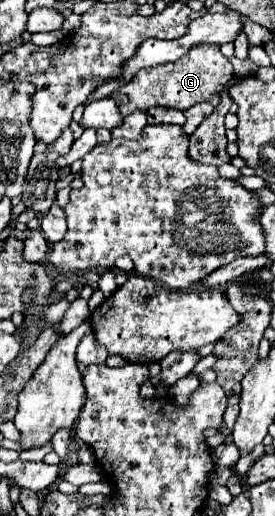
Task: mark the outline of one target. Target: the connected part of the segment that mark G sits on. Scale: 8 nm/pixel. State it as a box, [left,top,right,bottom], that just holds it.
[112,45,234,117]

